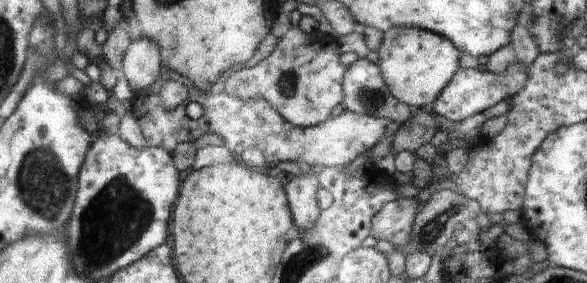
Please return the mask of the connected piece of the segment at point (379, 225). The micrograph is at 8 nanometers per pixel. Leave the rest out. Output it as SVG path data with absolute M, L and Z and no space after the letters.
M399 197L389 202L373 216L370 235L376 240L387 240L394 246L406 247L419 207L418 198Z

